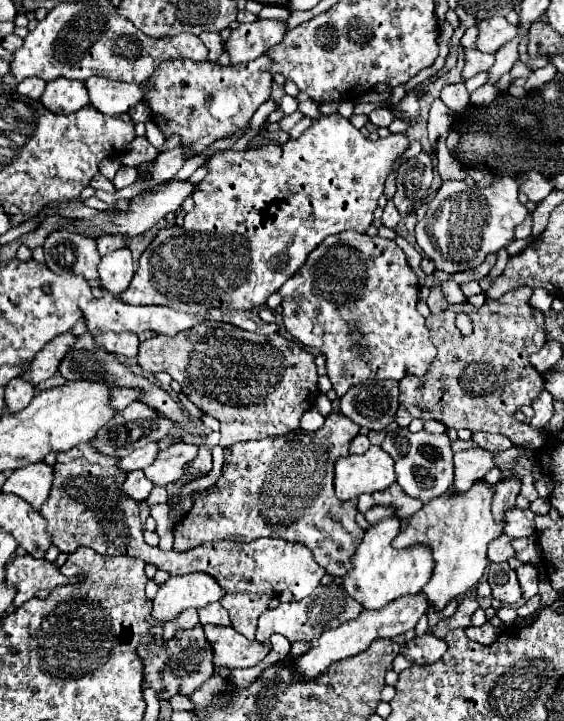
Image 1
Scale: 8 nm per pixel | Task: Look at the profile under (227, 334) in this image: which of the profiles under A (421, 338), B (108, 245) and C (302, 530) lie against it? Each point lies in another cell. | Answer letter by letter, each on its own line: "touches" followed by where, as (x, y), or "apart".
A: touches (306, 347)
B: apart
C: touches (262, 438)

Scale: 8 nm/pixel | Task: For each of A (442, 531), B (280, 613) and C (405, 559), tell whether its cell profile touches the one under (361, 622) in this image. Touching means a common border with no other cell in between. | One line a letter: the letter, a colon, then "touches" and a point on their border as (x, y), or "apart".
A: touches (426, 598)
B: touches (337, 627)
C: touches (392, 600)

